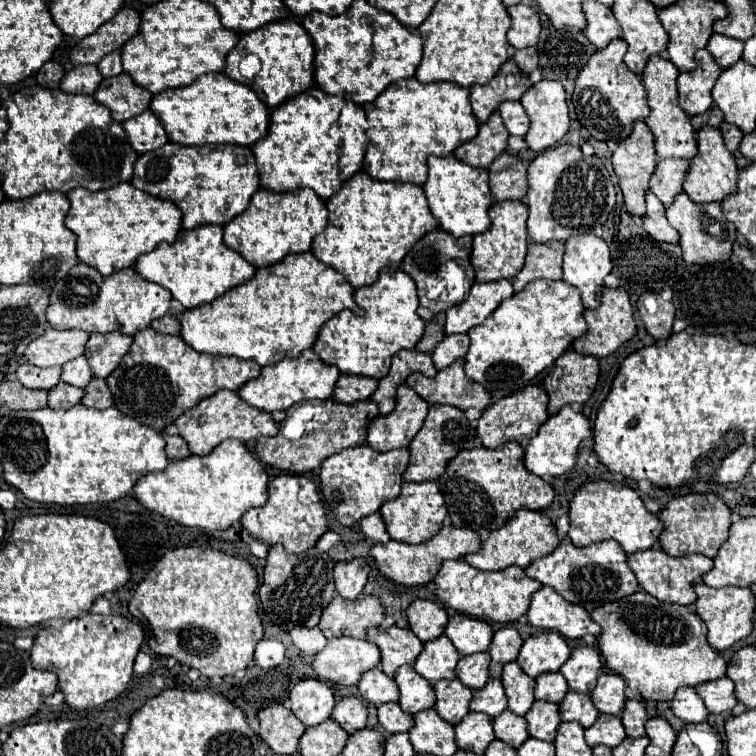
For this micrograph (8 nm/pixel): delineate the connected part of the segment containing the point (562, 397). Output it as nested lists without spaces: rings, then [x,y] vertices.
[[[573,350],[561,354],[555,362],[563,370],[557,390],[547,382],[549,414],[557,414],[565,404],[585,404],[595,392],[599,380],[599,360],[595,356],[583,356]]]

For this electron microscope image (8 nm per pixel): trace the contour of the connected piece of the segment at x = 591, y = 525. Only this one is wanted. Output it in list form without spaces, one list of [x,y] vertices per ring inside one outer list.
[[[603,480],[589,482],[575,492],[569,508],[569,518],[571,518],[569,538],[575,546],[589,546],[601,540],[617,540],[627,554],[651,548],[665,528],[663,522],[657,518],[657,514],[651,514],[645,508],[643,500],[631,486]]]

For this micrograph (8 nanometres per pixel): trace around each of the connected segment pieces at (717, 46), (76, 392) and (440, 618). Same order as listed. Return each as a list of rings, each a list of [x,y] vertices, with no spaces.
[[[713,34],[707,48],[717,58],[721,68],[733,66],[737,60],[741,60],[741,54],[743,54],[743,42],[741,40],[727,38],[721,34]]]
[[[61,382],[53,390],[49,390],[49,406],[55,408],[55,410],[71,408],[71,406],[81,402],[83,394],[85,394],[83,388],[75,388],[75,386],[69,386],[69,384]]]
[[[415,600],[407,608],[407,620],[411,632],[421,642],[429,642],[445,632],[449,616],[447,610],[433,600]]]

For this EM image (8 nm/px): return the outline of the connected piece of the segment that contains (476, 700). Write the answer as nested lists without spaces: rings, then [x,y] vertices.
[[[493,680],[481,688],[473,690],[473,700],[471,700],[471,710],[475,712],[485,712],[489,716],[499,716],[507,708],[507,696],[503,690],[501,680]]]

